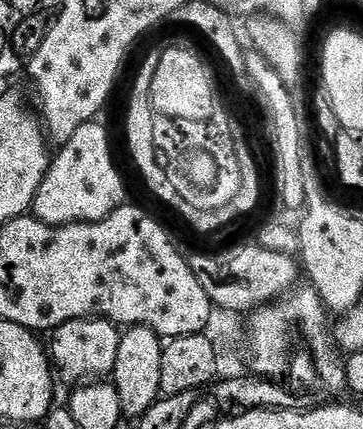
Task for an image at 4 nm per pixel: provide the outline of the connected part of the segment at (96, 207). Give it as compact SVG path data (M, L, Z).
M90 122L79 126L68 142L56 149L43 182L39 182L31 212L44 224L90 224L107 218L126 200L125 180L113 161L109 132L101 122Z

